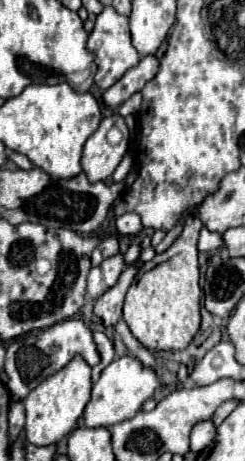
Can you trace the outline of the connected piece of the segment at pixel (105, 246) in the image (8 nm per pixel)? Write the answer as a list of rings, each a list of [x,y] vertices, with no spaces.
[[[113,235],[105,237],[105,239],[99,243],[99,249],[101,249],[103,257],[111,257],[111,255],[115,255],[115,253],[119,251],[119,243],[117,243],[117,237],[113,237]]]

